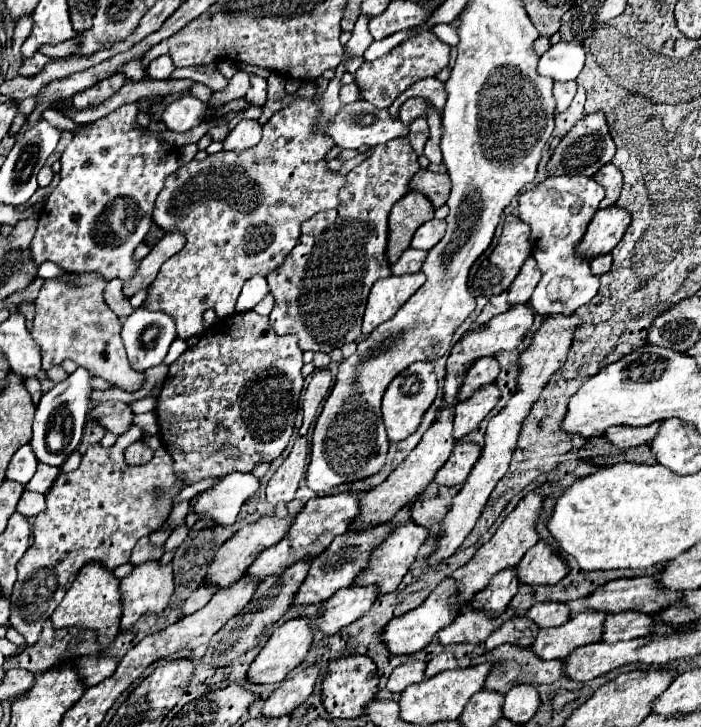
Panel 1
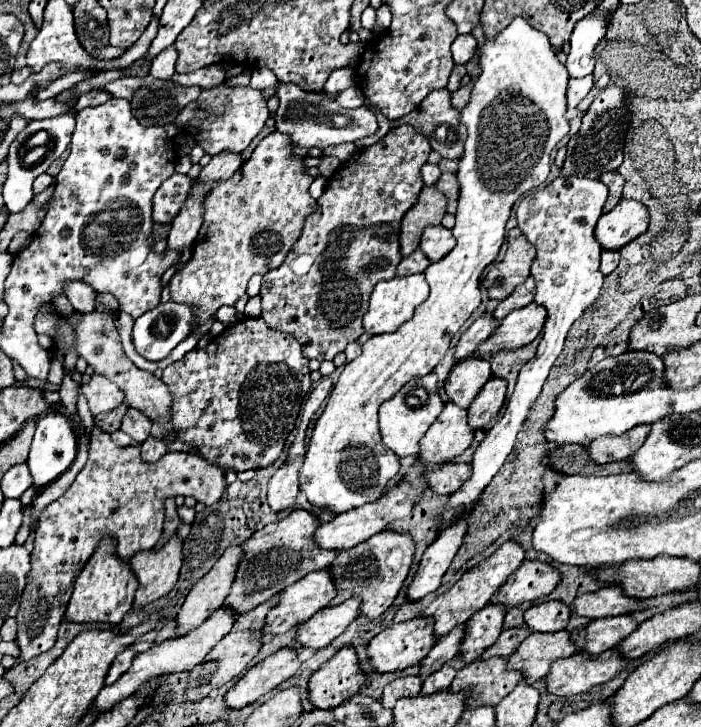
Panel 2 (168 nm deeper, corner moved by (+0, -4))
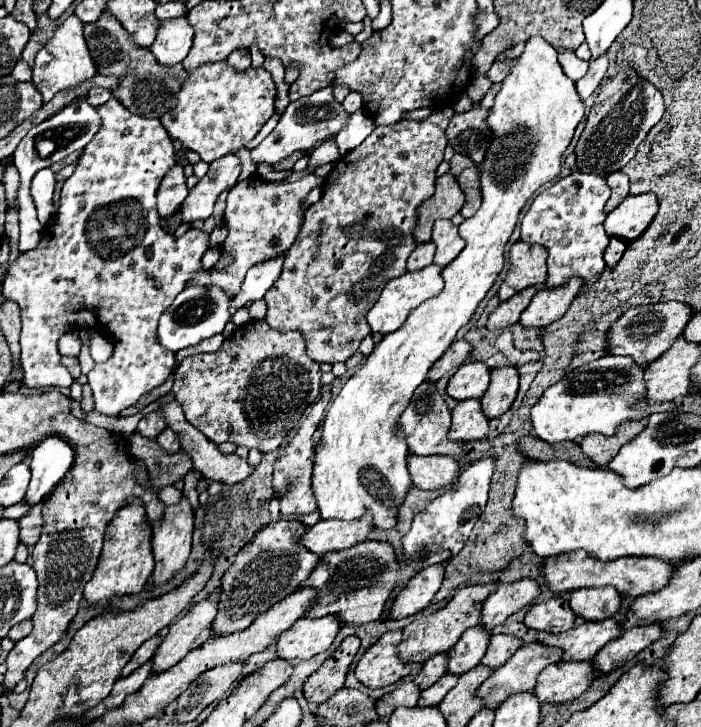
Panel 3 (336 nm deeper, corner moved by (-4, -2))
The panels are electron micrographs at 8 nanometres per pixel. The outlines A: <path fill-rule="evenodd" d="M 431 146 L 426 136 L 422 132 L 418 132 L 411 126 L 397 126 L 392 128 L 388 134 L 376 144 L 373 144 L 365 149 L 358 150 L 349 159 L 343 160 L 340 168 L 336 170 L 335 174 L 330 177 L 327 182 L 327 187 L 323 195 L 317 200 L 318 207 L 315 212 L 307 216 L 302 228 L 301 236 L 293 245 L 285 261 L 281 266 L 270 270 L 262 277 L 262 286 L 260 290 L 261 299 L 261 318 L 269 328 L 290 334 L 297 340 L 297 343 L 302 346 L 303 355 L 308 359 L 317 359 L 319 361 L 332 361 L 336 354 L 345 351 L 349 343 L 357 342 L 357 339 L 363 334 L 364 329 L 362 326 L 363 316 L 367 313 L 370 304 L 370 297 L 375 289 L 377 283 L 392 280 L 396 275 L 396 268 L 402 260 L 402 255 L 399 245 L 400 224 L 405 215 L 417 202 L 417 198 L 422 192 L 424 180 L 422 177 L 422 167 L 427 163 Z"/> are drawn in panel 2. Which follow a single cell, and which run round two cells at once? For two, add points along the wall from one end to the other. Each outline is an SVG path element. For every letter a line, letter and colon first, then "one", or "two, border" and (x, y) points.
A: one

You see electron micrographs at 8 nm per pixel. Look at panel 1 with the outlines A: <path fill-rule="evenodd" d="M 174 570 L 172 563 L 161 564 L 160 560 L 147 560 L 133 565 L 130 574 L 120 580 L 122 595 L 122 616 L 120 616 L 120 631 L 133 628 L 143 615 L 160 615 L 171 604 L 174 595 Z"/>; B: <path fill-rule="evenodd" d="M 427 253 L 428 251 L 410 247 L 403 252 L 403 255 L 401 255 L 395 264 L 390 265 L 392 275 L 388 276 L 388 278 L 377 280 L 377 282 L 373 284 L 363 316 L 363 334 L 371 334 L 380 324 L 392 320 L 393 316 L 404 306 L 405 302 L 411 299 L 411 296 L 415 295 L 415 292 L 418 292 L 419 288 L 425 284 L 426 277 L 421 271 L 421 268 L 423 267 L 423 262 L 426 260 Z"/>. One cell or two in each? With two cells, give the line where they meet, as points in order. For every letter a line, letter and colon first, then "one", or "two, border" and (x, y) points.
A: one
B: two, border (420, 271), (406, 273), (392, 275)

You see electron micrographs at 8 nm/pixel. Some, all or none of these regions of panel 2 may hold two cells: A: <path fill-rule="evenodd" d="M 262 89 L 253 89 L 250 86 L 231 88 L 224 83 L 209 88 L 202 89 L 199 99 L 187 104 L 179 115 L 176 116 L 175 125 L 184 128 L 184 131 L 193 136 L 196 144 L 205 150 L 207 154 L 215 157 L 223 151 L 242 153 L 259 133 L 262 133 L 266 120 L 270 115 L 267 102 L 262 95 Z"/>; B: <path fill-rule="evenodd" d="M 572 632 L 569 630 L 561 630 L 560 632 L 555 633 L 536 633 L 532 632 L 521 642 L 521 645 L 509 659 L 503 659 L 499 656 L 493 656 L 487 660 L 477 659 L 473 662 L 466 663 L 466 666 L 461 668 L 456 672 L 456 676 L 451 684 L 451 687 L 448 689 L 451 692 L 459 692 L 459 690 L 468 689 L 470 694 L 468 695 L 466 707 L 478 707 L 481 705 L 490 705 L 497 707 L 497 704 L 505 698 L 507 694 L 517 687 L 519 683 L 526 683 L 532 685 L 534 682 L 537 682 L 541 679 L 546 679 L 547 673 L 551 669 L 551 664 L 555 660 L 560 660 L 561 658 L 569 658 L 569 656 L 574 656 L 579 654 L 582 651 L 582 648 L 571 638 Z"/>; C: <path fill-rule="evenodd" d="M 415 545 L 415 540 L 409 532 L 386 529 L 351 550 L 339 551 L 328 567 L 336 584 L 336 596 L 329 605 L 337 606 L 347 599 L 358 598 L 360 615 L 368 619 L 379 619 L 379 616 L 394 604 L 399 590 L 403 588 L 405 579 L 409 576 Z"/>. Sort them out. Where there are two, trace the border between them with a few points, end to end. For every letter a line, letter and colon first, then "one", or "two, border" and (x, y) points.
A: one
B: two, border (508, 659), (507, 665), (512, 669), (518, 670), (526, 682)
C: one

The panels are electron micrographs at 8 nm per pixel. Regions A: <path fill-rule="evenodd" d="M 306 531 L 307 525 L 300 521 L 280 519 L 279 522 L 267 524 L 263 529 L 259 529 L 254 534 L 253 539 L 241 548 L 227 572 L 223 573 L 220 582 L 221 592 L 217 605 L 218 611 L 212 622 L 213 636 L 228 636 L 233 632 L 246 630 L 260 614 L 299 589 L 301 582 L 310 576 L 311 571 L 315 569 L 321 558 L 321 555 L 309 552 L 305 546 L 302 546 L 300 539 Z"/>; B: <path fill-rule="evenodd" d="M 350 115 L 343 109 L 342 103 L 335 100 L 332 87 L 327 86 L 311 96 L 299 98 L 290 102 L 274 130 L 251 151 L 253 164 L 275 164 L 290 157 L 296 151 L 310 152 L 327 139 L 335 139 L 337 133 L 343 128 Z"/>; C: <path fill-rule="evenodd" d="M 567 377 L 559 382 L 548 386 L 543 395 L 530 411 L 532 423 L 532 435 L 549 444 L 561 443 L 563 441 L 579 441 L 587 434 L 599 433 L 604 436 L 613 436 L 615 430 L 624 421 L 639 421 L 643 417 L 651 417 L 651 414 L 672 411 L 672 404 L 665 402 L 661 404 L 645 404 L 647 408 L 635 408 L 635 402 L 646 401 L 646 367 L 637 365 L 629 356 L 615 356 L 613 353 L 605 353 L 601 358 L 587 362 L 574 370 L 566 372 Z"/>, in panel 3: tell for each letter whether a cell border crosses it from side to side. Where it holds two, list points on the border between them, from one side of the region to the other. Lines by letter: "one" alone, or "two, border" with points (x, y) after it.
A: one
B: one
C: one

